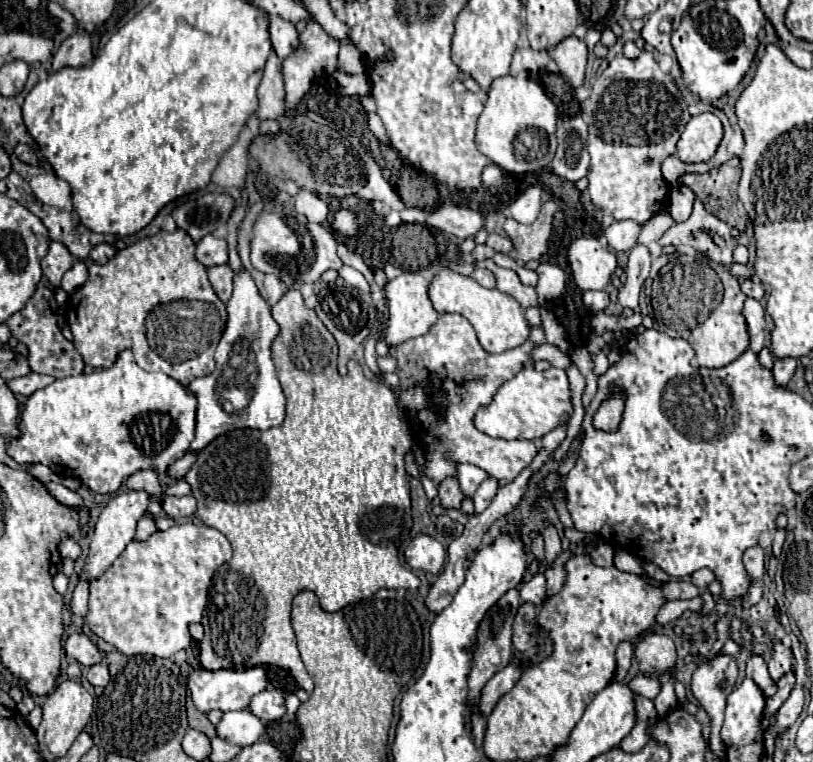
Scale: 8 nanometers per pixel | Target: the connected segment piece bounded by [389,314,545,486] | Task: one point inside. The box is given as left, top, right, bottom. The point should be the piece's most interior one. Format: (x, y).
(448, 361)

